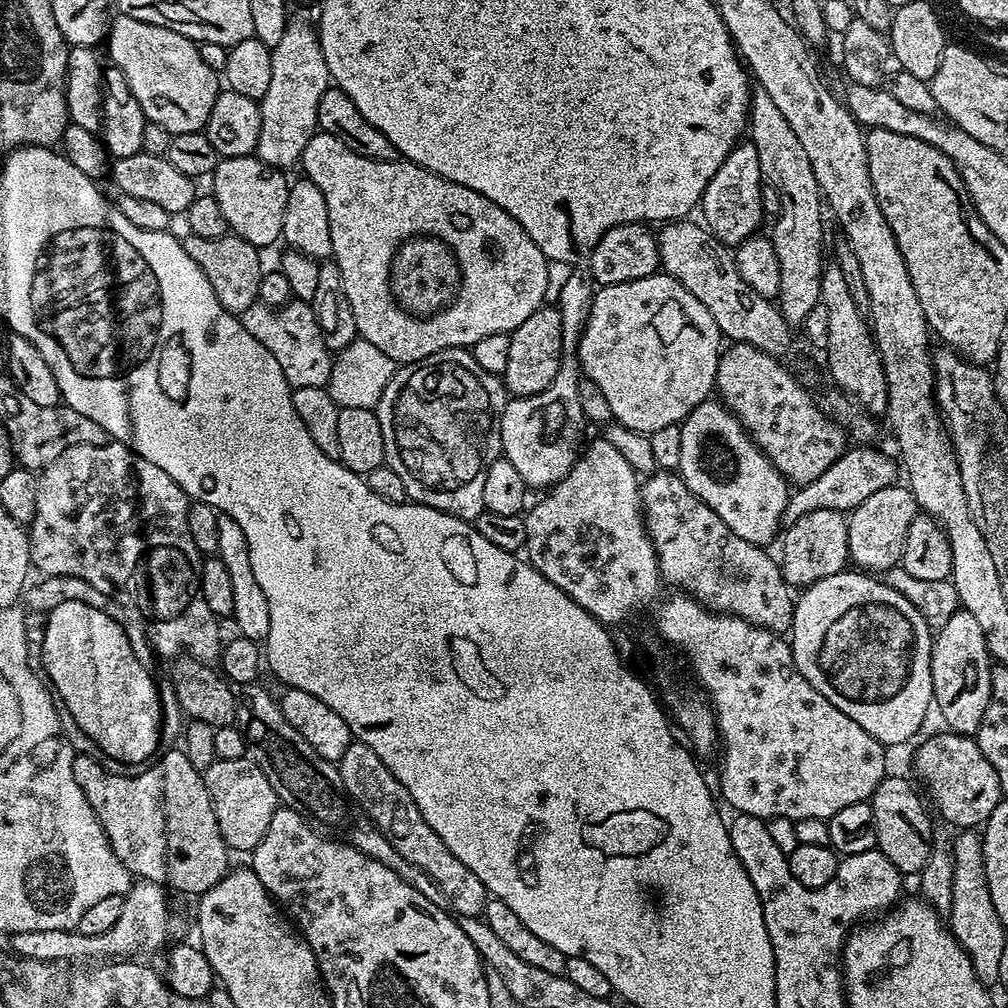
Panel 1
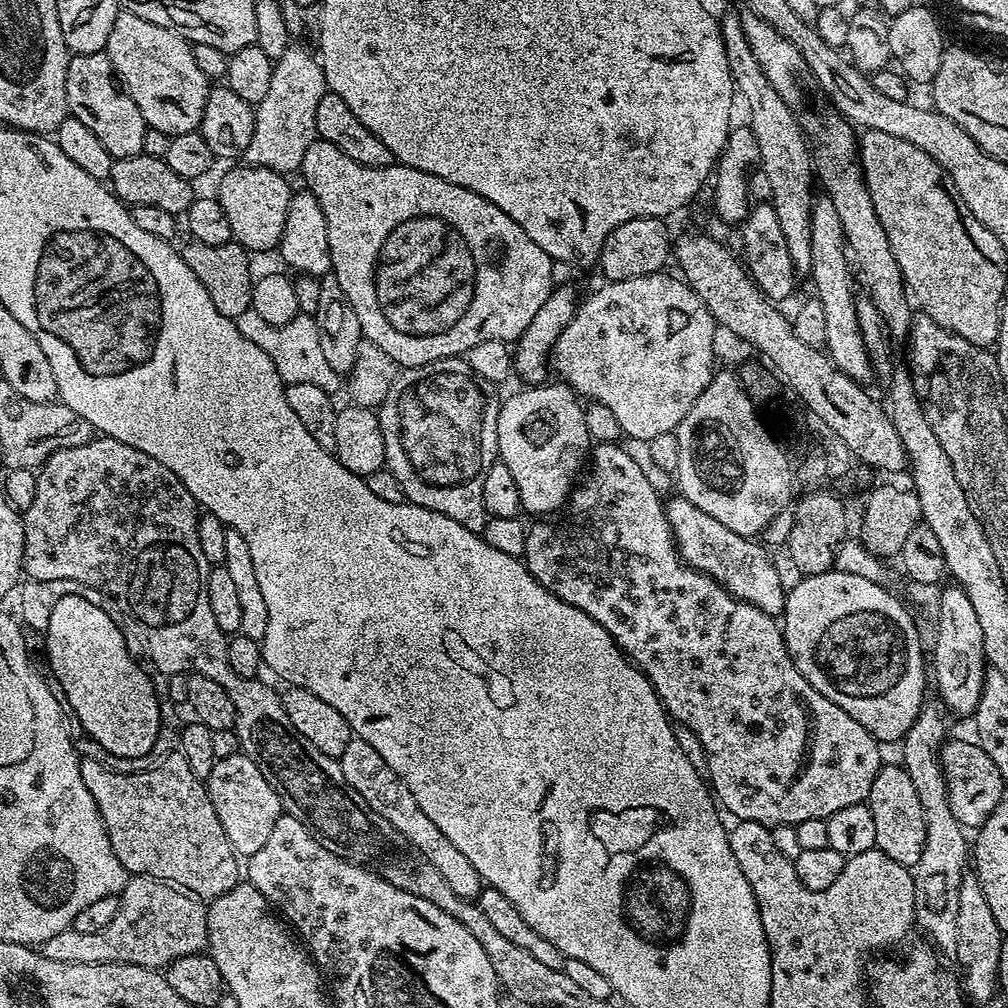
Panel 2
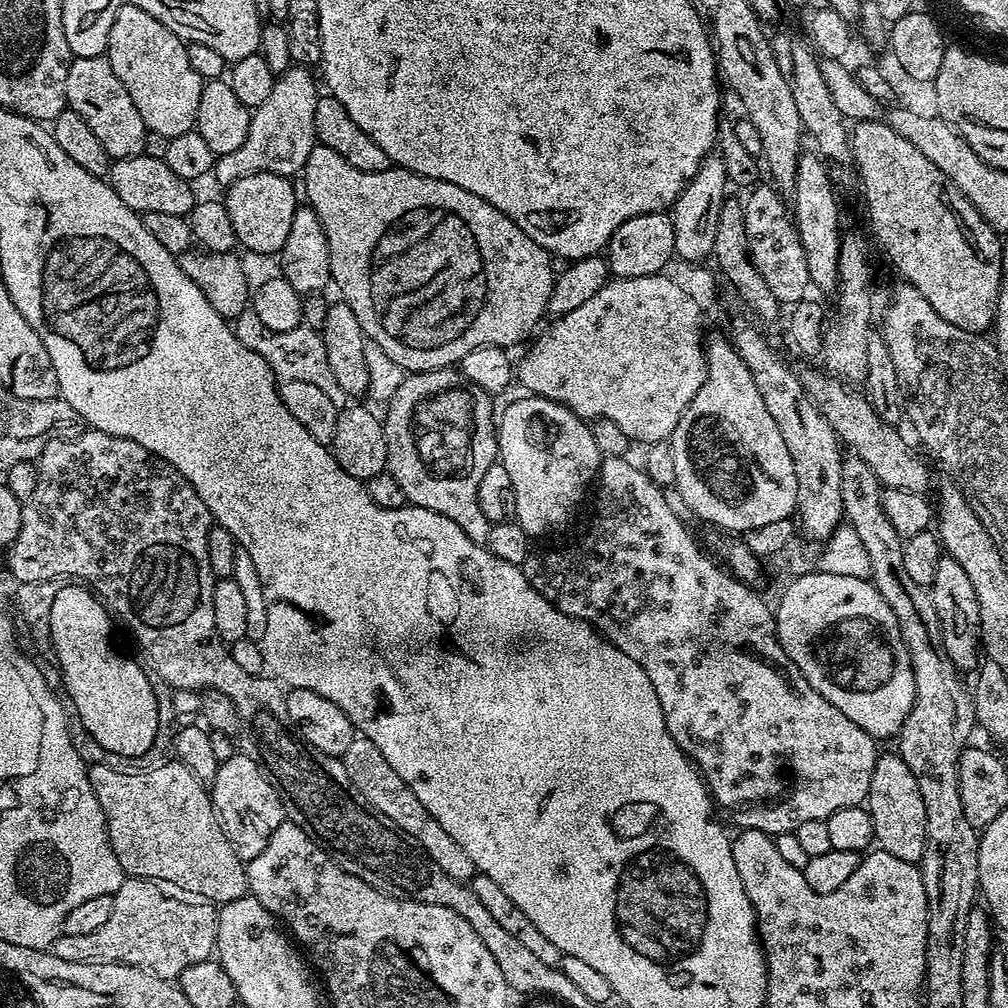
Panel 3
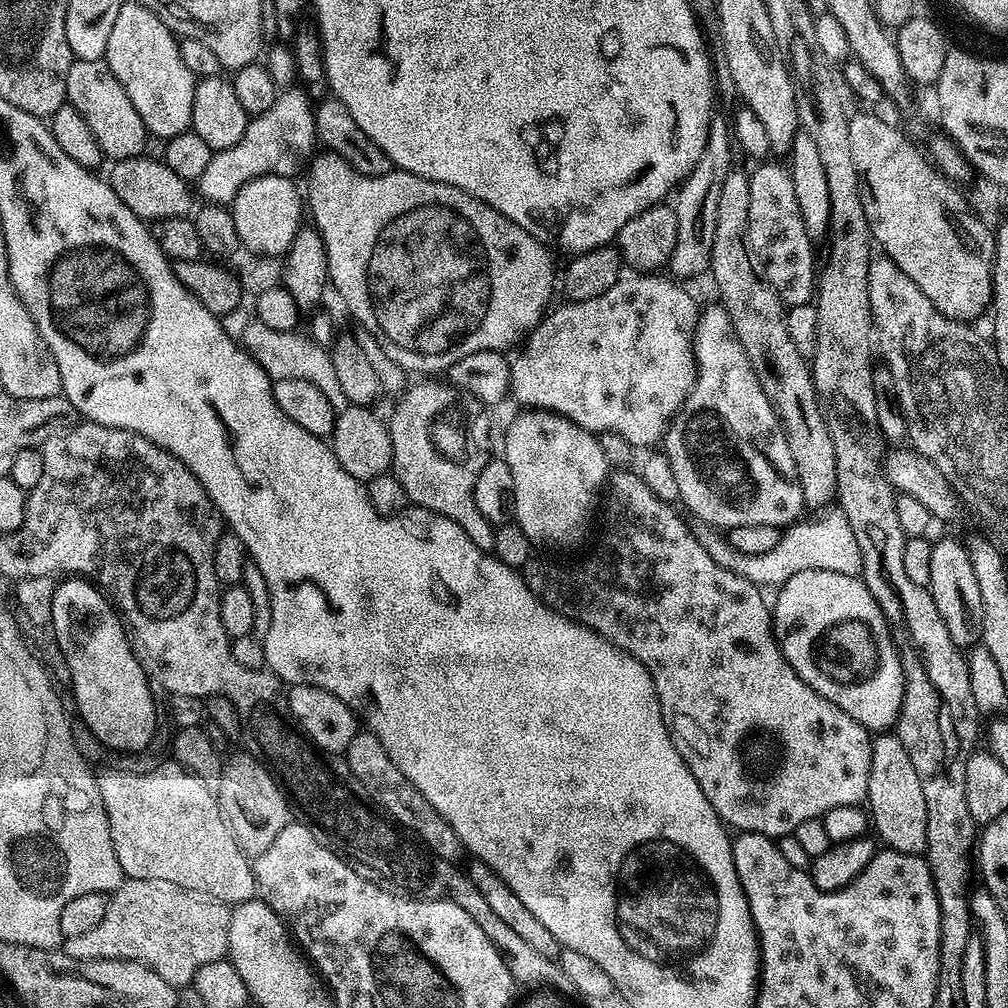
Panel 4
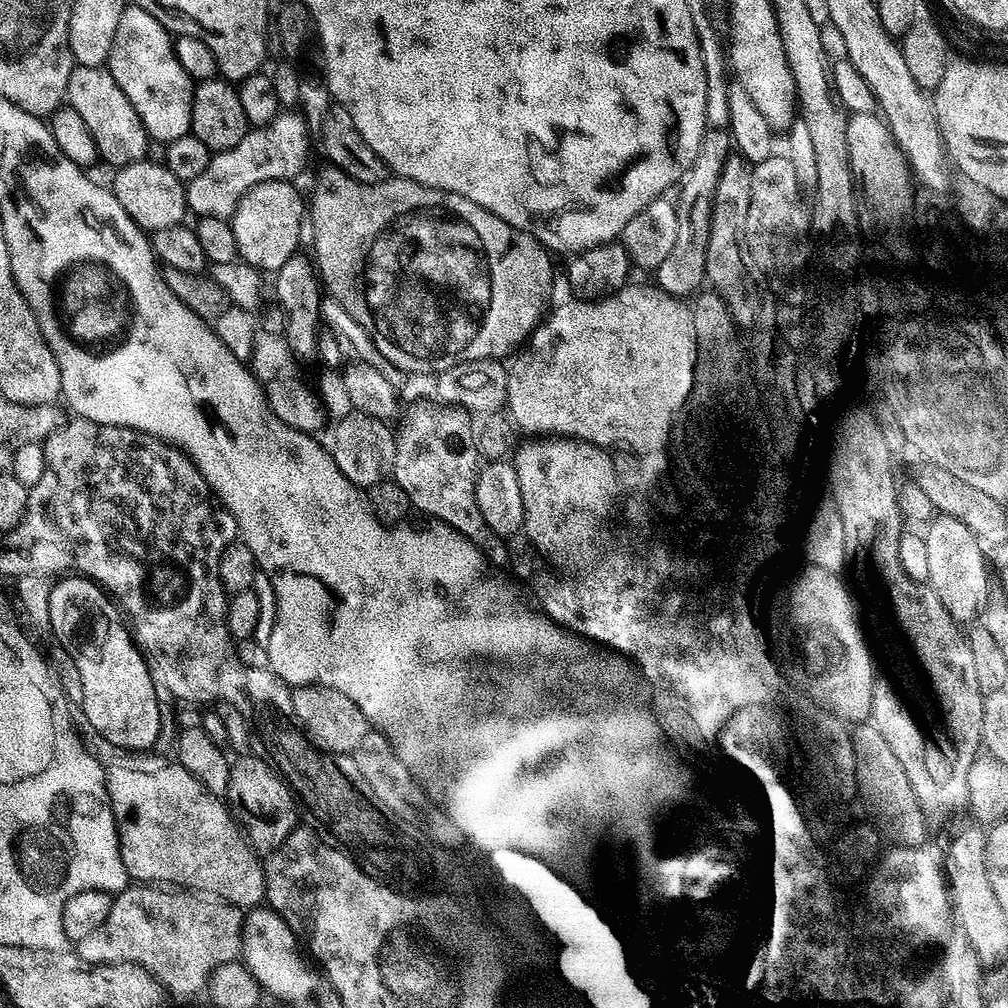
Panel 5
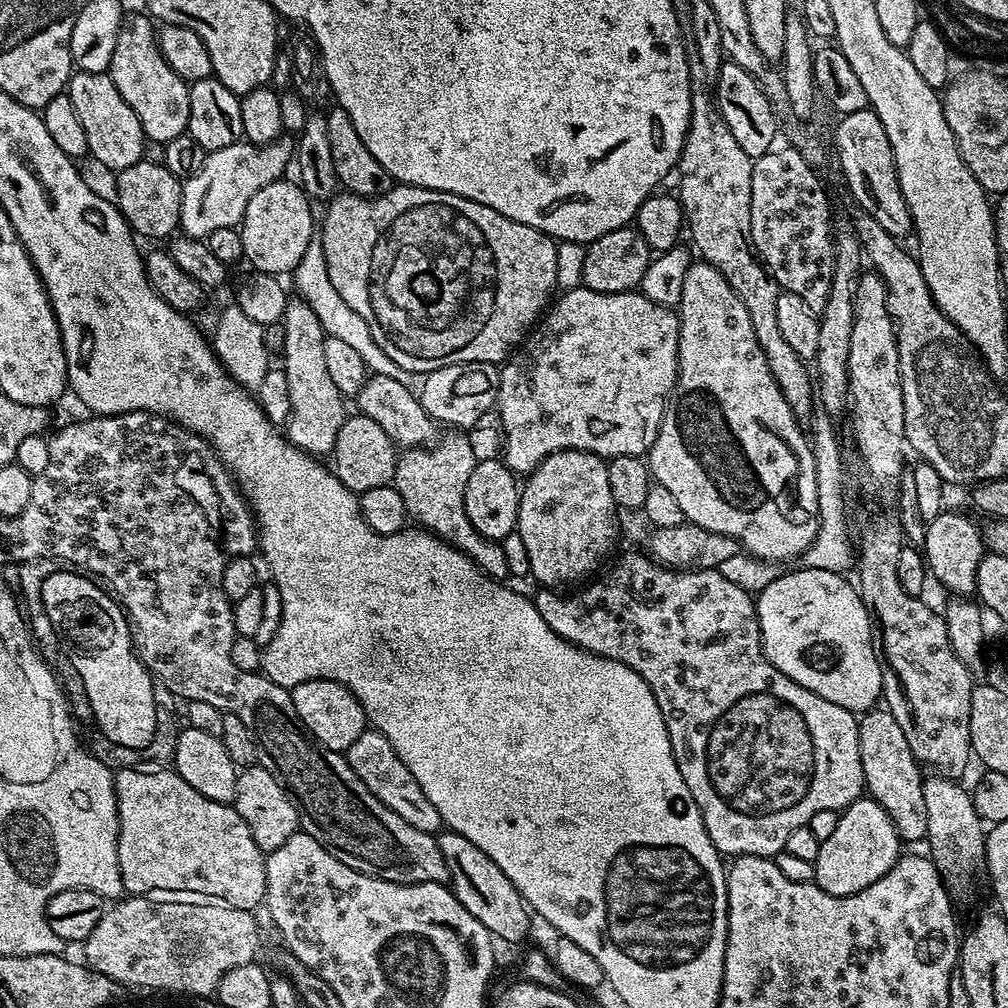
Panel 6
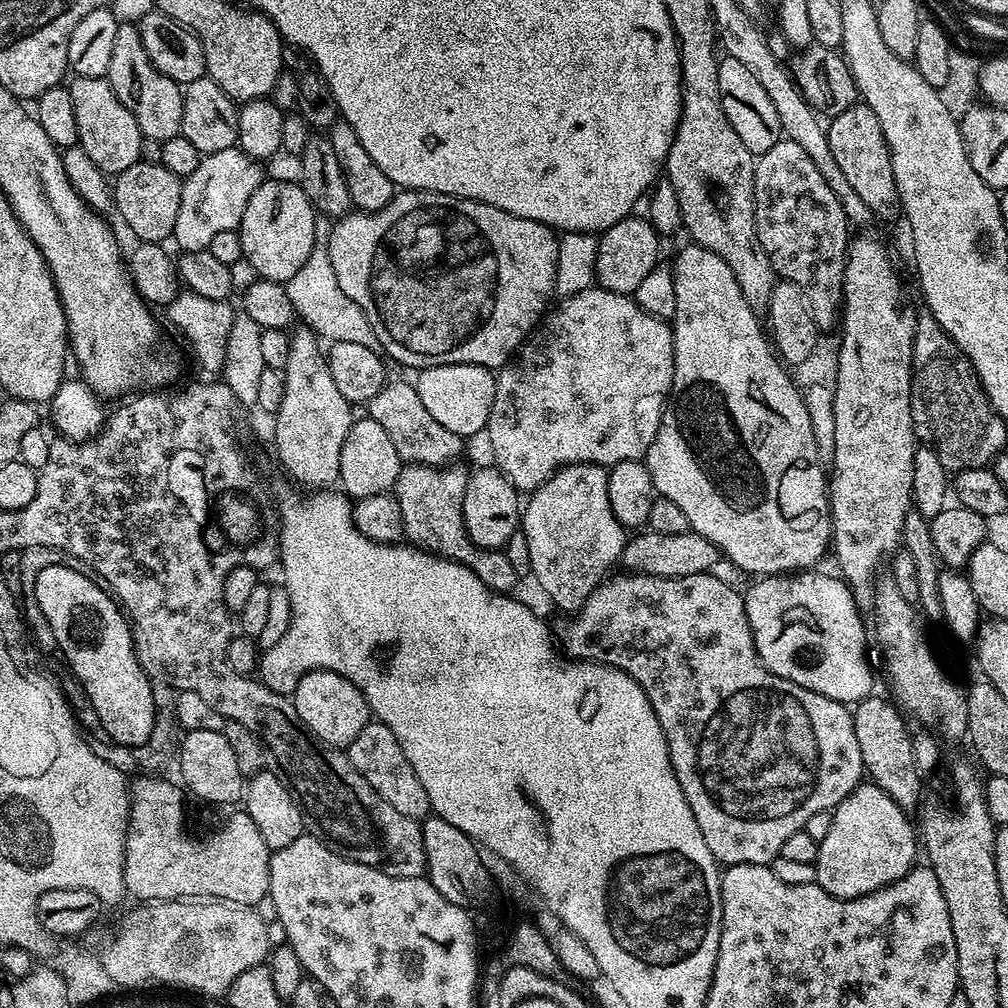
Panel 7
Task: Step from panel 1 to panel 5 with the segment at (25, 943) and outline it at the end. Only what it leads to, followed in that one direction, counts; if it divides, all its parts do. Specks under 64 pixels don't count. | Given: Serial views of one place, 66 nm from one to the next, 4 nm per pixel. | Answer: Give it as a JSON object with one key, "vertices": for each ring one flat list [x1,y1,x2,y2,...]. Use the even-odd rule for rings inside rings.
{"vertices":[[140,882,115,893,106,922,75,941,74,951,86,964,137,964,169,993,192,996,205,991,215,968,240,956,241,931,242,912,235,904]]}

